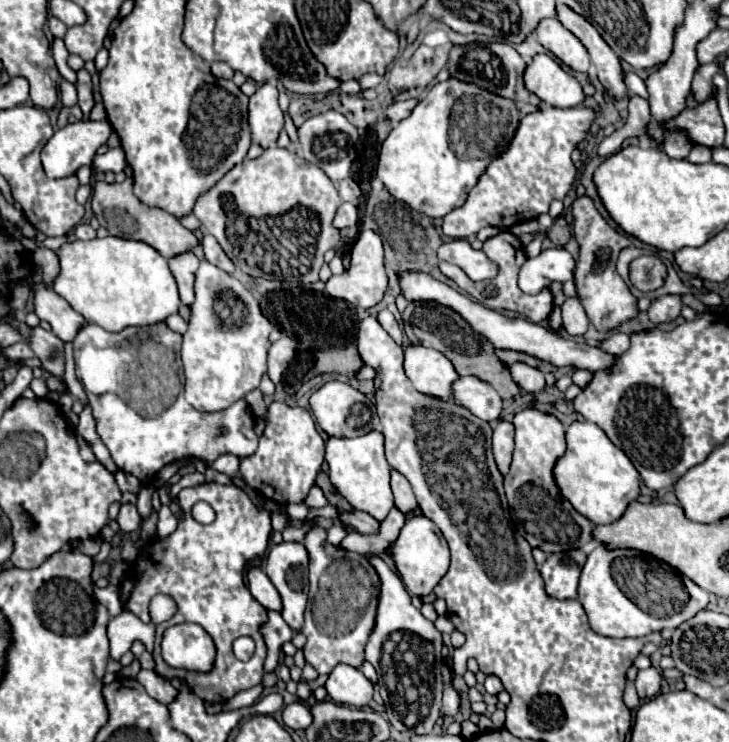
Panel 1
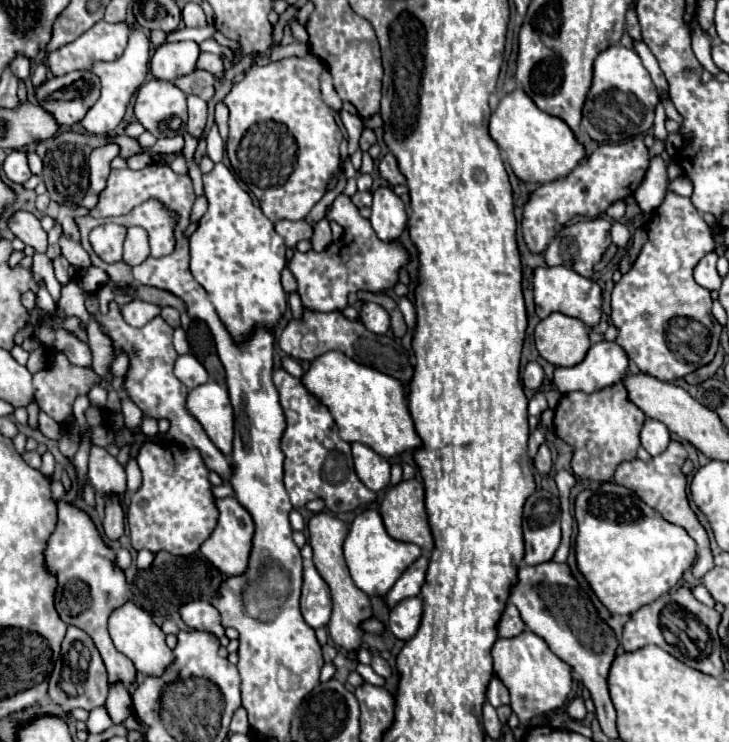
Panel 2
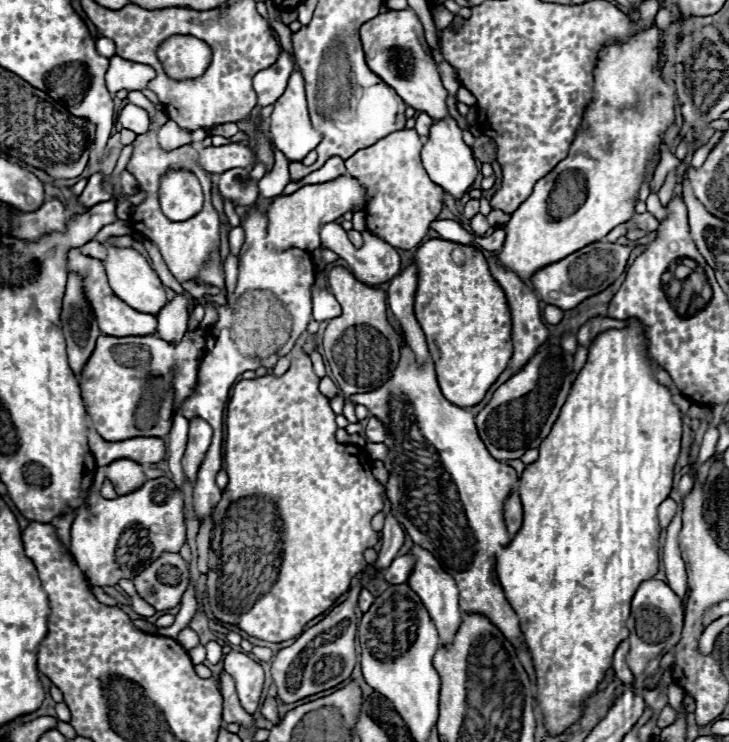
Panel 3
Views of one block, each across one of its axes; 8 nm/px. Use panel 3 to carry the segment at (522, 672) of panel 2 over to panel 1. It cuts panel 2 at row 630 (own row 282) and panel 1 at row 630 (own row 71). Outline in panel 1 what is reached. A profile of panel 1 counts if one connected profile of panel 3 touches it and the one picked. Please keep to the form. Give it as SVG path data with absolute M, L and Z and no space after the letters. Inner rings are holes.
M598 544L588 554L588 560L582 568L578 600L582 602L588 614L590 628L594 632L610 638L628 638L646 636L650 632L660 632L664 628L678 628L682 622L690 620L706 608L708 592L658 558L646 556L636 550L610 550L606 548L606 544ZM636 560L644 572L652 574L646 576L646 586L636 586L640 584L636 582Z

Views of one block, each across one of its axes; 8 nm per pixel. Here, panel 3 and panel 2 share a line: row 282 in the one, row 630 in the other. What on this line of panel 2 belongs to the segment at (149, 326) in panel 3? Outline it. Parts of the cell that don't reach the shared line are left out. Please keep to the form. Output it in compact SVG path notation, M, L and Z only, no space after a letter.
M60 500L58 526L48 540L44 556L46 556L48 568L58 576L56 610L60 618L66 624L74 624L86 634L90 634L106 664L110 684L114 682L122 682L126 686L134 684L136 682L134 662L114 648L112 638L108 634L110 612L114 612L118 606L128 602L128 596L126 596L128 582L124 572L116 564L116 552L106 546L92 518L84 510Z

